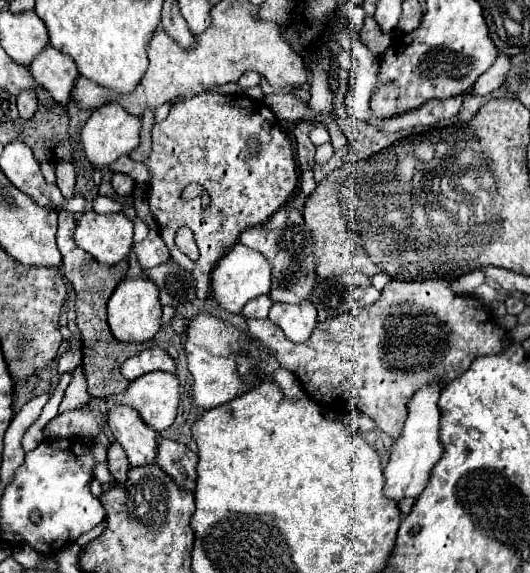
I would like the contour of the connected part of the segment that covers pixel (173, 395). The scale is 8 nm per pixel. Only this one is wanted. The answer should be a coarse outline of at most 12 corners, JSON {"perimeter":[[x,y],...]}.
{"perimeter":[[152,372],[110,396],[130,404],[152,430],[172,426],[178,378]]}

